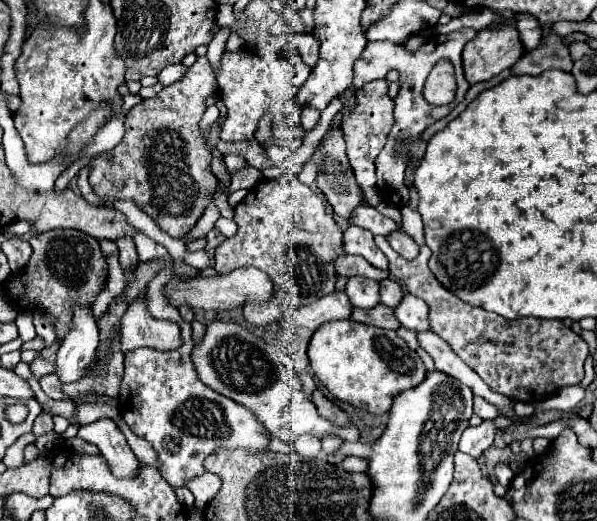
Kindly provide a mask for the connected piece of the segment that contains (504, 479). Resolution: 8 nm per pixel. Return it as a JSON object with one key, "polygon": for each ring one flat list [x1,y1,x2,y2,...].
{"polygon":[[498,463,498,465,496,465,496,469,494,469,494,473,496,473,498,483,500,483,500,485,504,485,504,487,508,487,508,485,510,485,510,481,512,481,512,477,514,477,514,473,512,473,512,469,510,469,510,465,508,465,508,463]]}

